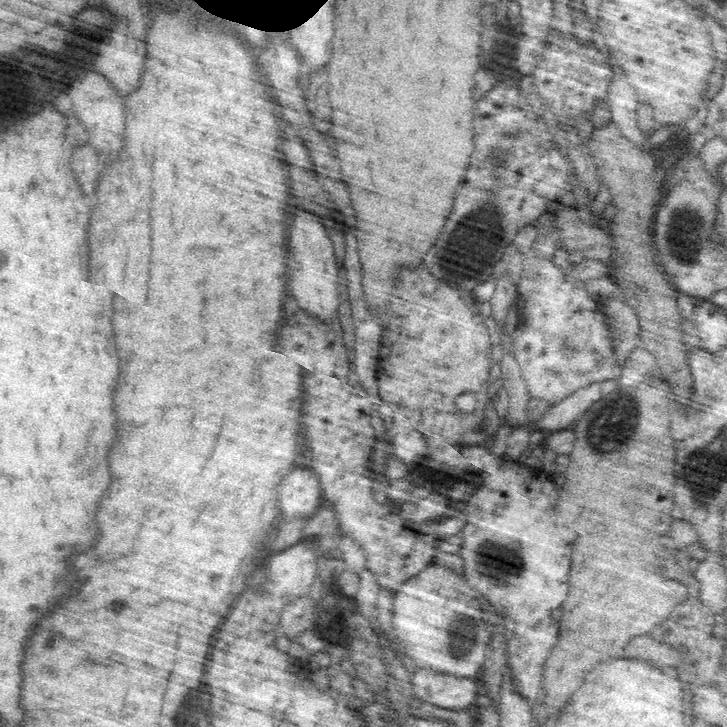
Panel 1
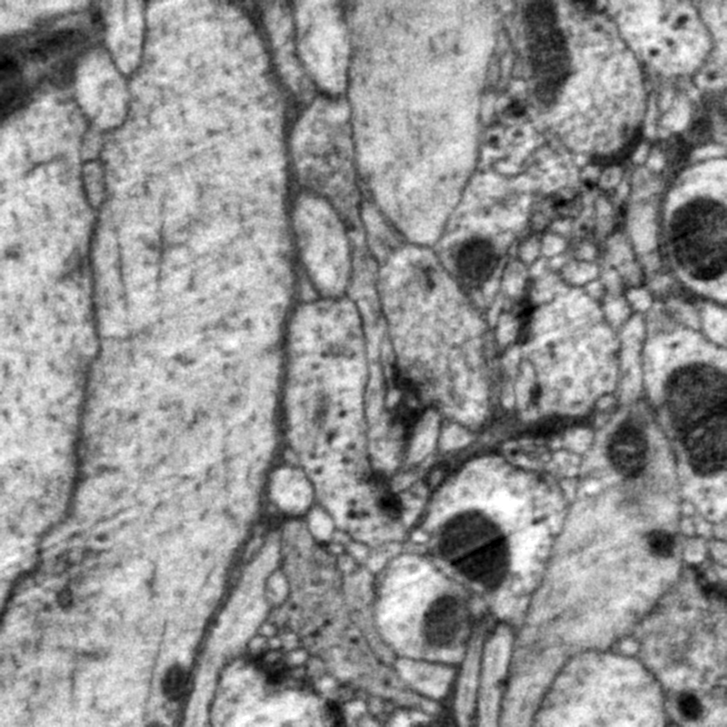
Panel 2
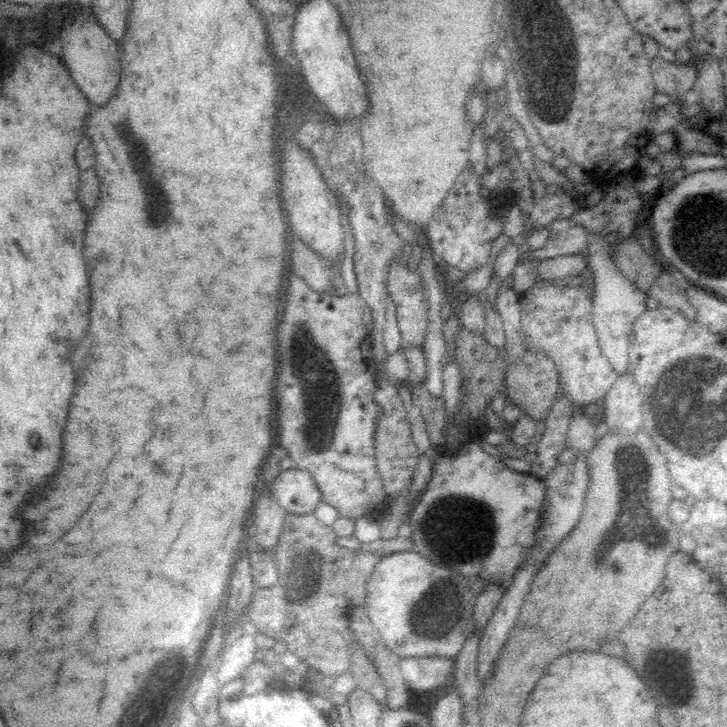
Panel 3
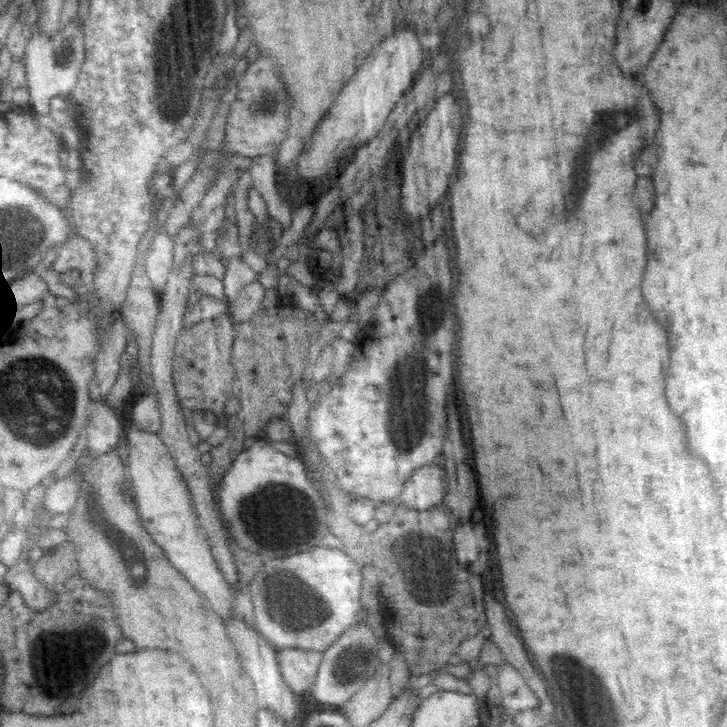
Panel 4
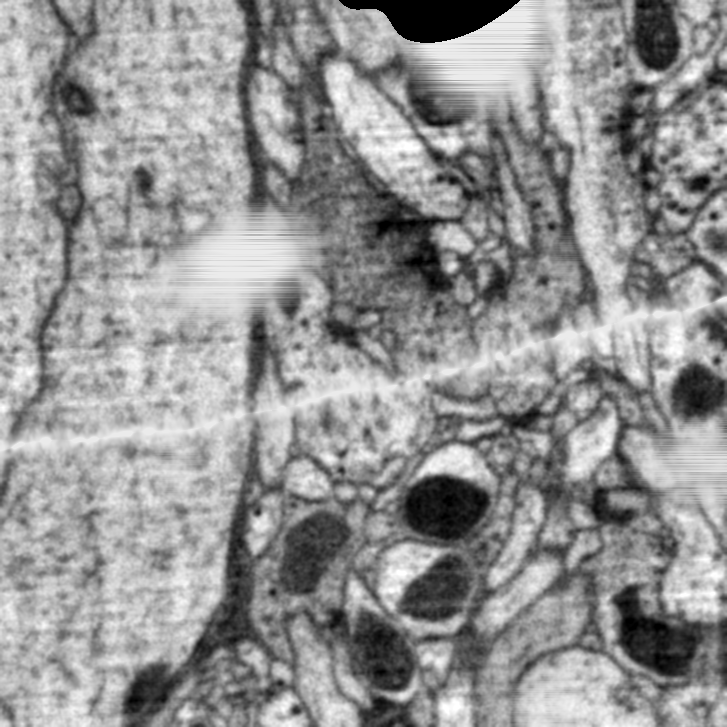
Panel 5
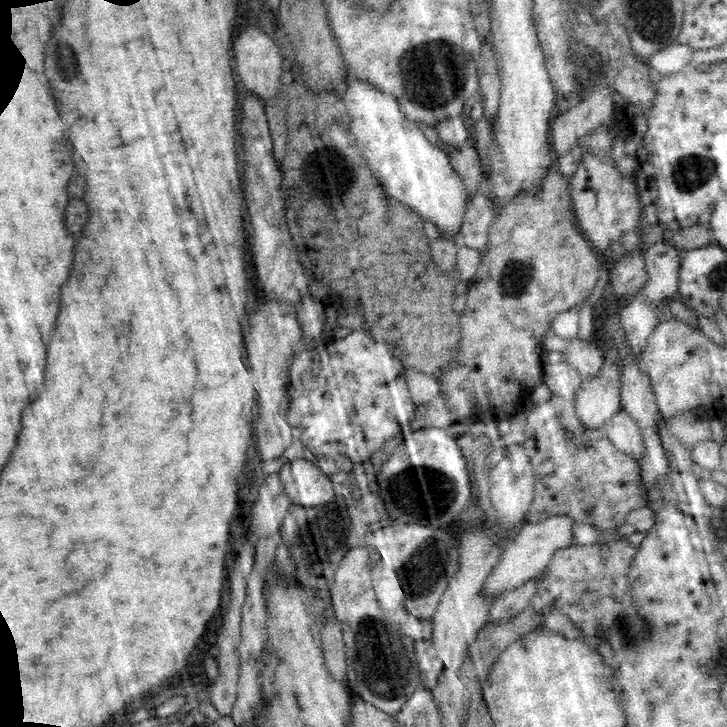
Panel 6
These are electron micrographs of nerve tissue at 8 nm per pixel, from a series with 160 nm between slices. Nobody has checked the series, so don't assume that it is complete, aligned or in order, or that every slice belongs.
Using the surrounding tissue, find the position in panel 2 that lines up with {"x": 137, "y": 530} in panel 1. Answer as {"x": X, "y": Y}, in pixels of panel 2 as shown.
{"x": 123, "y": 523}

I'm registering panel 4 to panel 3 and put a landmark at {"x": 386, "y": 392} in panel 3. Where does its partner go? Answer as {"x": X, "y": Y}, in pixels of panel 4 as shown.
{"x": 340, "y": 392}

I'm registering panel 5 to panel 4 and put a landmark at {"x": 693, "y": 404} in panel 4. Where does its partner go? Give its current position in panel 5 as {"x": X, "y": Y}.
{"x": 26, "y": 406}

